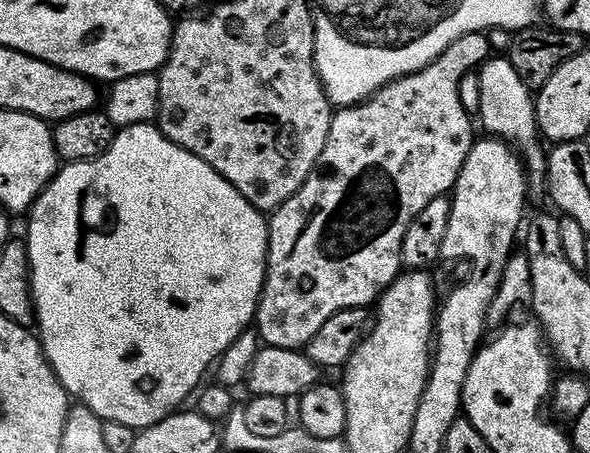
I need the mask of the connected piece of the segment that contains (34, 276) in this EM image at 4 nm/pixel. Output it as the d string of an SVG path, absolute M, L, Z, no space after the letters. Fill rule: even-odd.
M131 121L126 125L120 126L116 130L115 140L109 145L109 149L105 149L105 153L101 153L96 159L68 163L58 168L55 175L52 176L47 186L44 187L29 208L29 214L26 216L26 219L28 219L25 242L29 264L30 294L33 296L34 314L37 316L37 334L42 342L43 352L47 354L47 360L51 362L51 368L55 370L55 375L59 378L59 384L66 389L68 396L75 398L76 395L79 398L76 400L82 406L87 407L93 413L97 413L99 419L104 421L121 421L121 425L129 425L136 429L142 429L153 425L157 421L161 421L164 417L170 415L172 411L176 410L182 404L179 402L191 390L194 392L200 386L199 378L206 371L208 374L209 368L218 360L220 352L224 351L241 332L248 330L249 324L255 317L255 308L259 305L259 294L263 292L263 276L267 274L267 229L269 223L265 218L264 212L257 210L236 187L229 185L229 181L225 181L225 177L221 177L208 163L201 161L201 157L197 157L193 153L181 149L173 141L169 141L154 122L135 122L139 121Z

